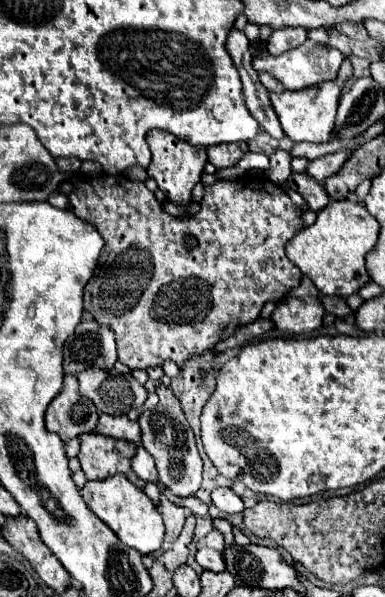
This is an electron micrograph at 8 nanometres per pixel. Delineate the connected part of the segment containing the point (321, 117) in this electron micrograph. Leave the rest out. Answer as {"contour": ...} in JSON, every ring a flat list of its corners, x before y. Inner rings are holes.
{"contour":[[345,60,337,72,337,80,333,80,329,86,319,84,303,90,285,90,281,94,271,94,273,108,279,116,283,132,293,140,293,142,331,142,335,136,335,116,337,116,337,106,339,106,339,92,343,84,351,78,351,64],[335,90,335,92,329,92]]}

